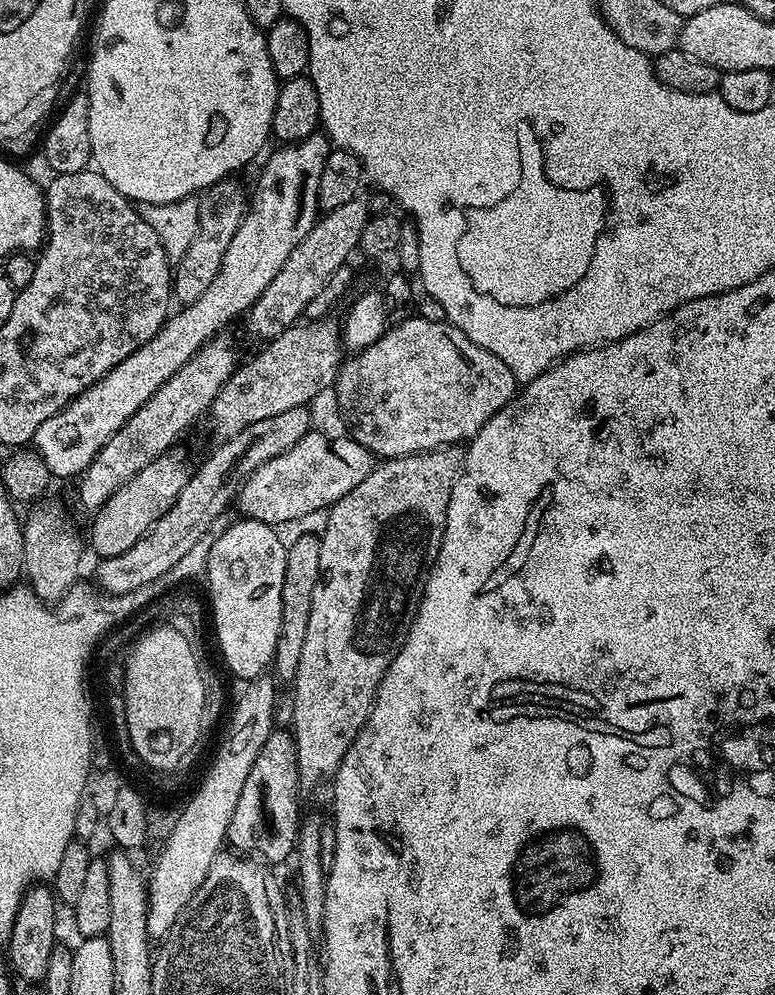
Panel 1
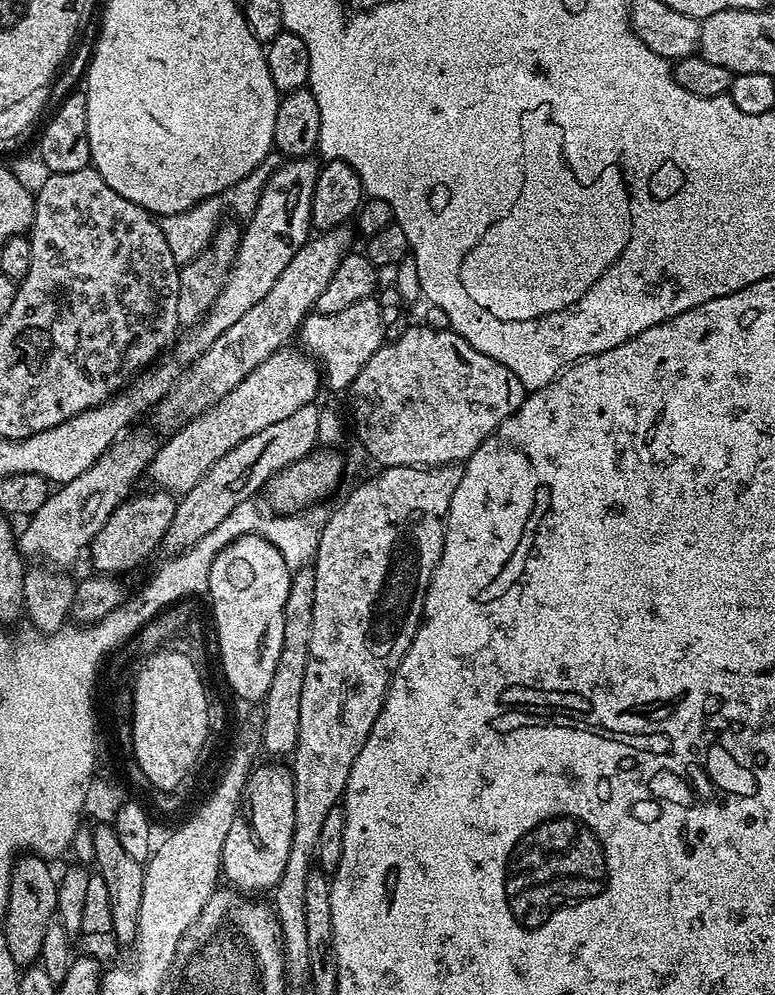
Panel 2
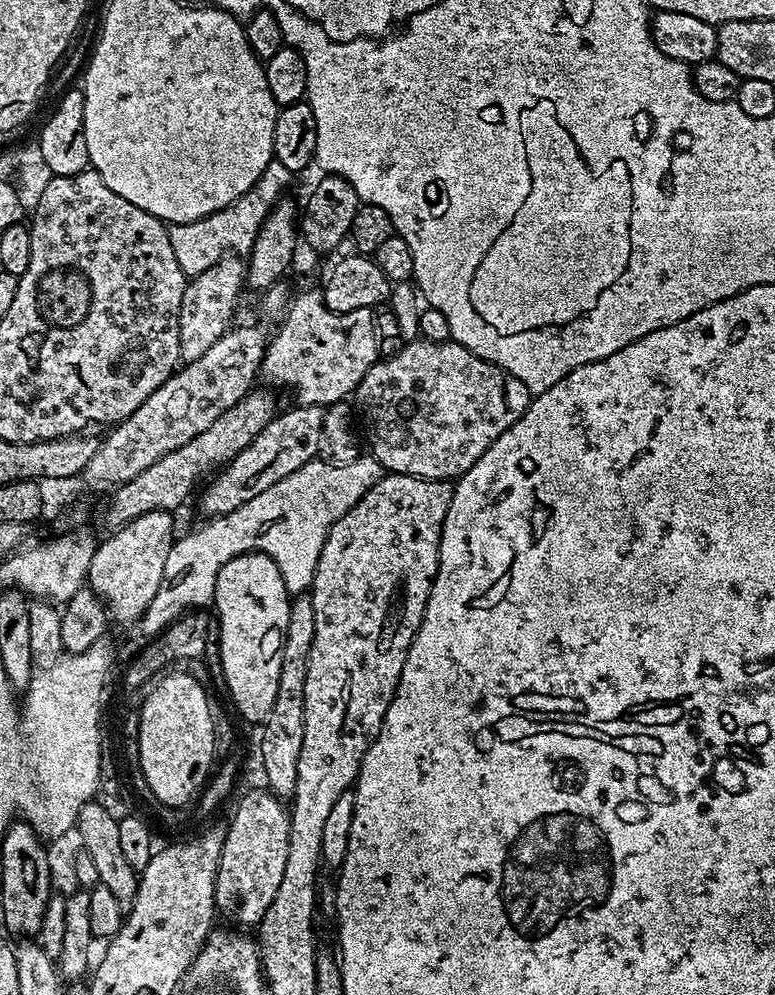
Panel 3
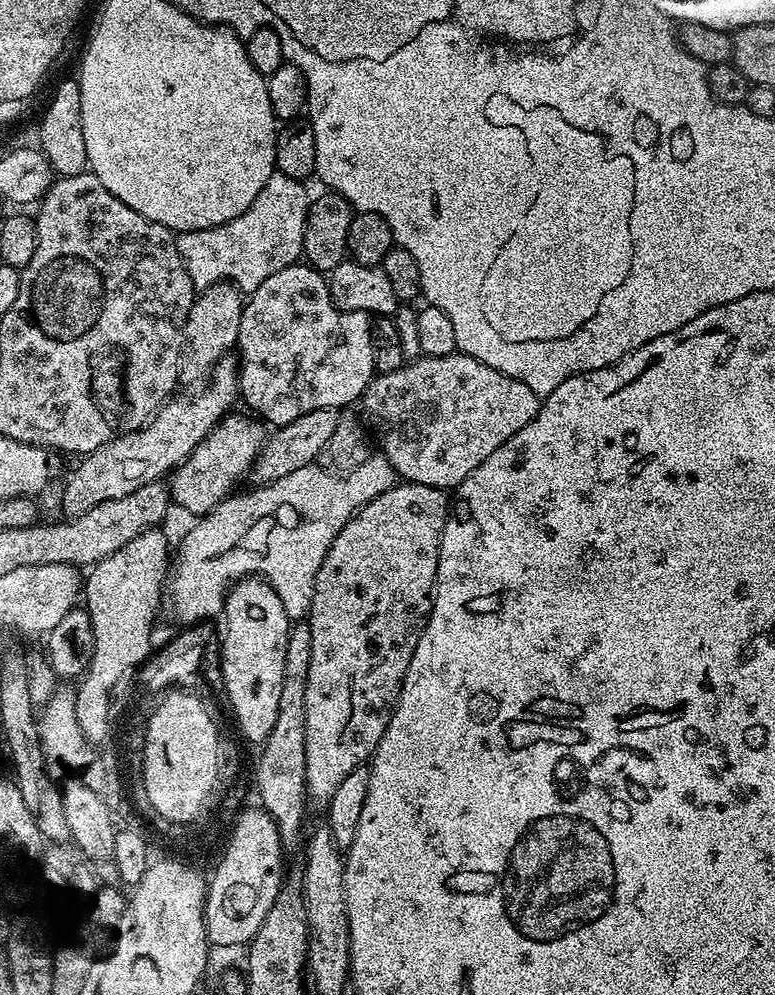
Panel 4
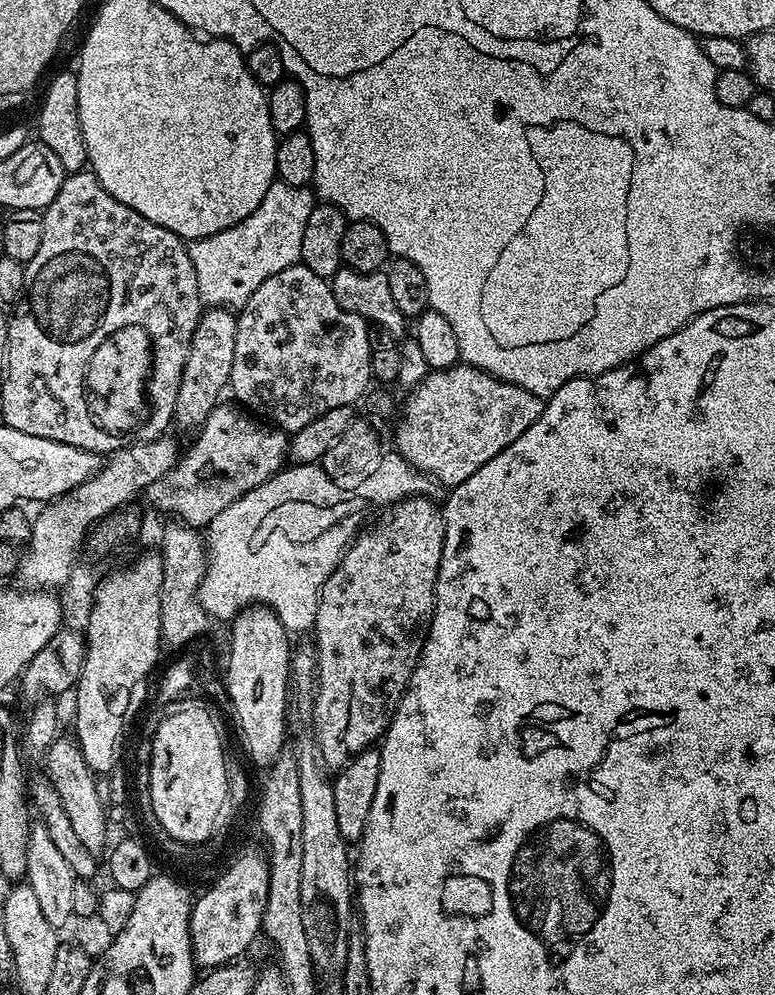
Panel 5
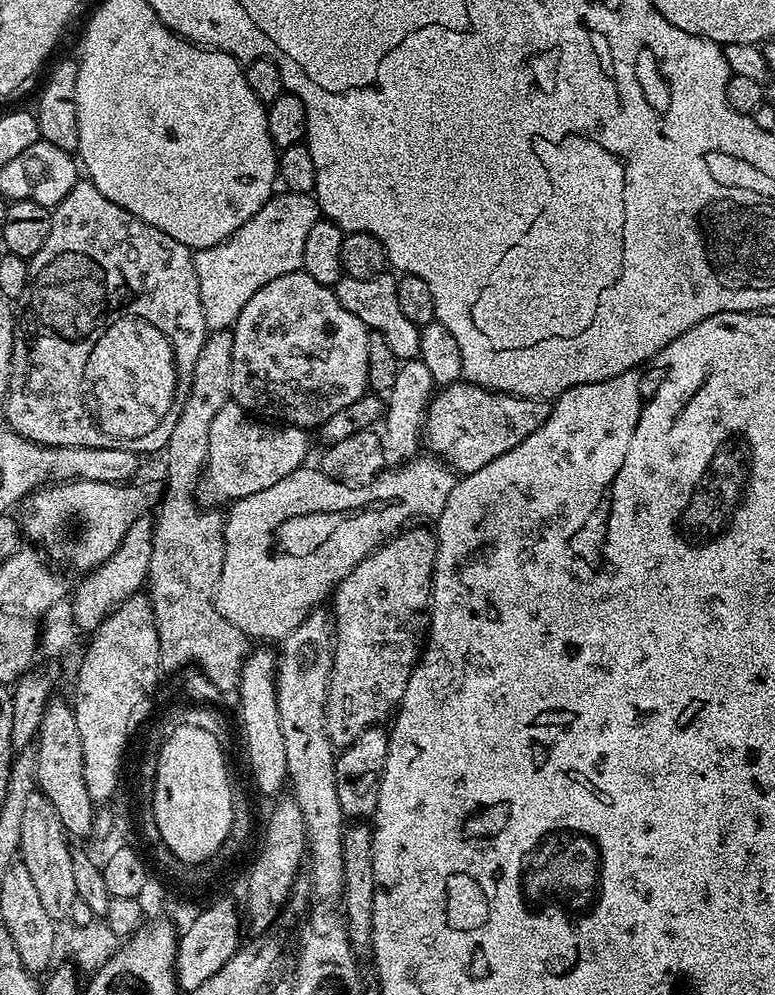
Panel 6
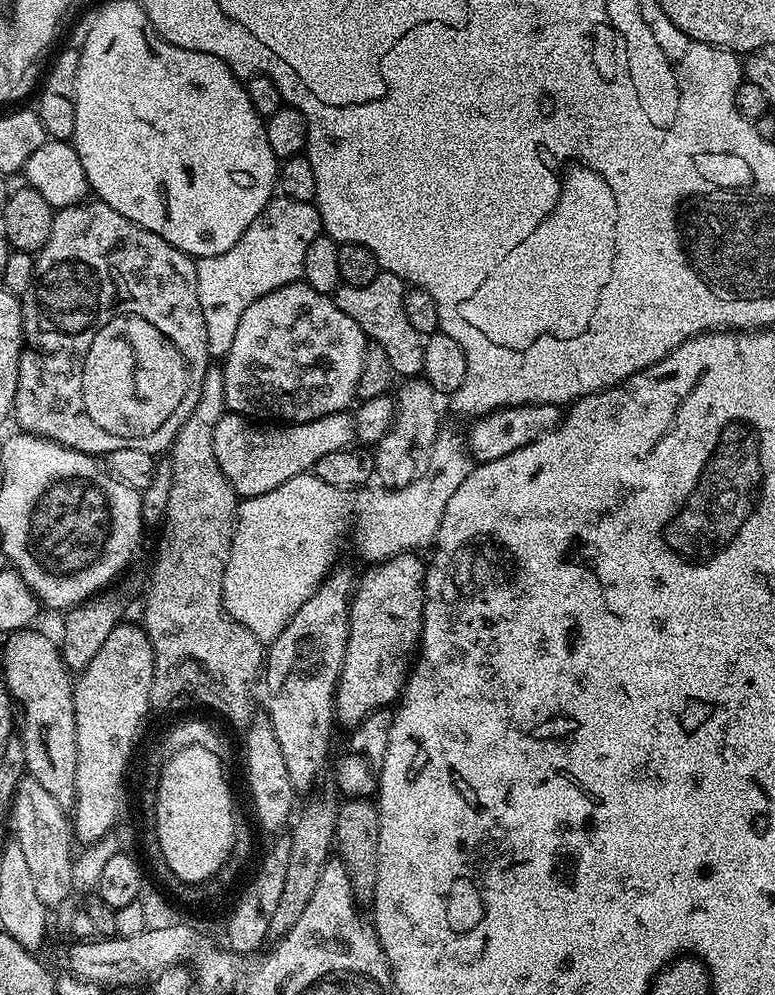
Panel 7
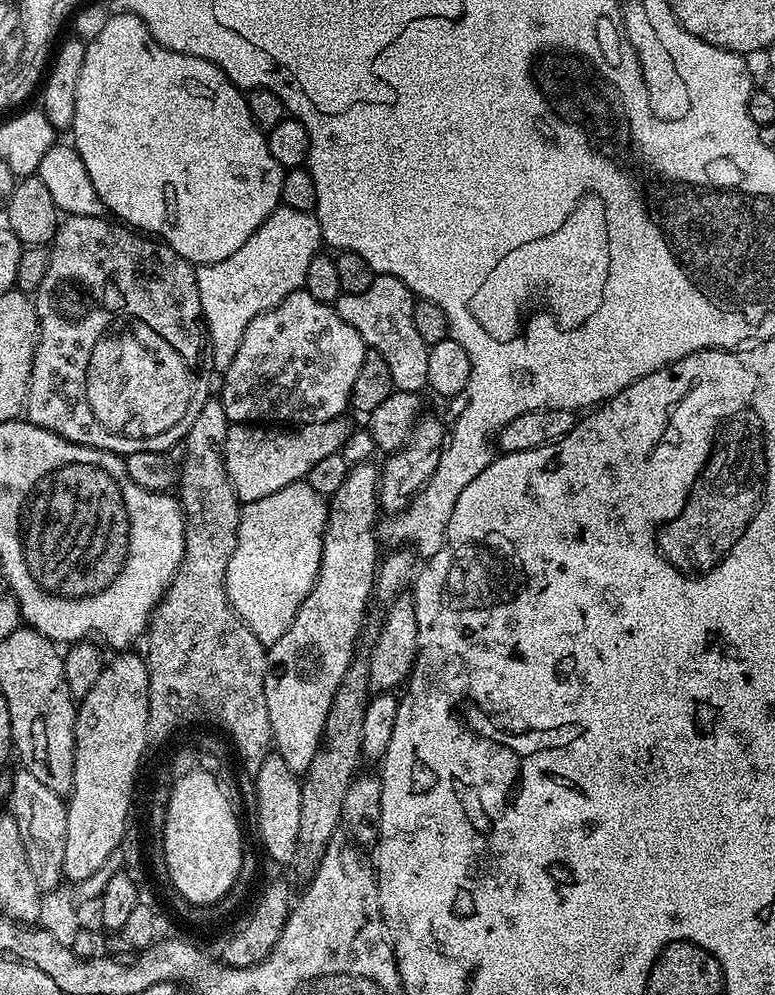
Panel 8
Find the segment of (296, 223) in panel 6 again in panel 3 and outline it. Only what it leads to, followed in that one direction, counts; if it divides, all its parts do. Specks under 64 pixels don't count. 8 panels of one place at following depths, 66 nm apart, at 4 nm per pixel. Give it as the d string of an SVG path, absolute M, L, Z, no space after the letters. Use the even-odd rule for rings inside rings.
M273 159L266 166L262 178L258 178L258 182L254 182L254 186L250 186L250 190L246 190L246 194L242 194L240 200L235 200L230 206L206 218L198 218L198 222L168 225L170 246L174 246L174 258L178 258L178 266L184 271L185 277L191 278L210 270L210 266L214 266L223 256L231 252L236 254L251 252L262 222L277 200L285 195L284 187L291 180L294 180L294 173L286 170L282 162Z

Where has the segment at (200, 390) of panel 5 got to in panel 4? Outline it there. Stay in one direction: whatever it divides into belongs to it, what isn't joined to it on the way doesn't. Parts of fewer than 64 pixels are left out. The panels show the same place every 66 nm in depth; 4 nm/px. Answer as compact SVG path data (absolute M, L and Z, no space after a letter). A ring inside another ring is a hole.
M232 282L212 284L193 299L184 323L184 355L180 365L180 378L185 385L207 381L213 368L231 353L231 348L233 351L237 347L245 303L245 297Z

